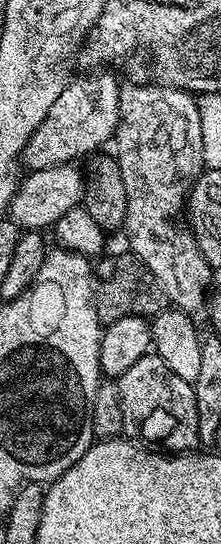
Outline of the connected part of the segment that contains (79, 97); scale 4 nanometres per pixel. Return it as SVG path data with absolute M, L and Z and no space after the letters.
M100 68L95 72L84 72L81 78L73 77L65 86L62 96L54 100L54 108L46 112L46 120L38 124L34 136L26 144L22 155L22 162L29 171L41 170L42 168L54 168L75 163L75 158L84 158L87 154L95 155L99 146L104 146L113 141L116 125L120 123L120 88L121 83L111 74L111 69Z

